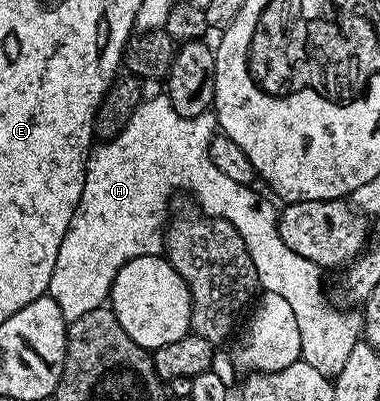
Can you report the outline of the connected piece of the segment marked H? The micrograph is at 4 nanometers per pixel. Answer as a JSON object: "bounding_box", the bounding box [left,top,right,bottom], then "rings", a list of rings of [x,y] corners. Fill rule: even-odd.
{"bounding_box":[47,95,362,378],"rings":[[[168,95],[142,101],[135,114],[131,114],[131,122],[123,126],[118,136],[113,140],[98,143],[90,151],[89,161],[85,163],[83,194],[71,218],[71,226],[67,226],[67,234],[63,234],[63,246],[59,246],[59,258],[55,258],[55,270],[51,274],[47,294],[57,303],[66,322],[83,318],[87,310],[102,307],[109,299],[109,291],[113,288],[113,282],[122,266],[135,258],[162,255],[167,213],[170,211],[174,195],[182,192],[192,197],[196,207],[206,216],[223,218],[231,222],[235,230],[239,230],[239,238],[243,238],[243,246],[247,246],[247,254],[251,254],[251,262],[255,262],[258,285],[264,291],[287,298],[287,303],[291,305],[295,322],[299,326],[301,359],[307,362],[307,366],[319,370],[319,374],[334,378],[346,365],[351,350],[362,339],[362,313],[357,310],[342,310],[340,307],[332,308],[324,290],[321,289],[322,268],[315,262],[307,262],[307,258],[295,254],[295,250],[290,250],[287,242],[279,238],[279,212],[276,207],[273,209],[274,201],[264,200],[256,192],[256,187],[227,178],[227,174],[222,174],[219,166],[211,162],[209,144],[218,132],[217,117],[212,111],[199,114],[195,118],[183,118],[177,113],[175,106],[171,106]]]}

